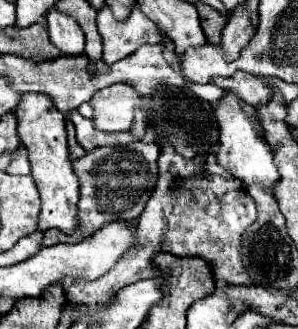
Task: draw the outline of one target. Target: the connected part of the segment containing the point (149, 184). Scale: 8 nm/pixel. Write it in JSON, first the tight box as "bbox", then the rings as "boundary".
{"bbox":[42,142,158,246],"boundary":[[[130,142],[116,148],[96,148],[86,152],[86,156],[74,160],[74,172],[78,174],[80,200],[78,200],[78,230],[74,234],[62,234],[62,230],[44,232],[42,246],[54,246],[60,242],[80,242],[94,230],[108,222],[138,218],[156,188],[158,180],[158,146],[154,142]]]}

